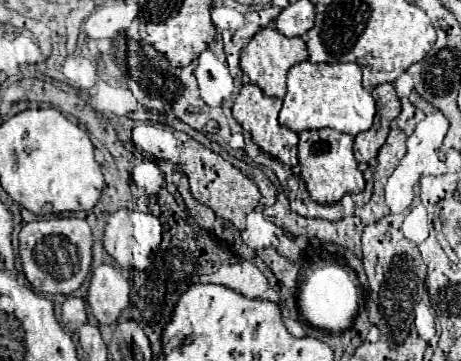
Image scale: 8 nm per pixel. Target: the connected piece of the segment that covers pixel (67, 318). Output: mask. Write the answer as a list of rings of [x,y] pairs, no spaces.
[[[66,297],[62,303],[62,321],[68,331],[78,331],[86,323],[86,303],[80,297]]]

